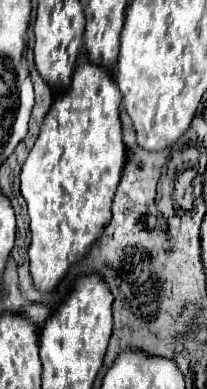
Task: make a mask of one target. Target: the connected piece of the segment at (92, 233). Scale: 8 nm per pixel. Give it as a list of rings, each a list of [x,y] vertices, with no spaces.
[[[80,61],[74,69],[70,89],[60,91],[46,121],[42,123],[42,133],[34,143],[28,159],[24,161],[20,175],[20,191],[28,205],[30,215],[30,273],[32,283],[38,291],[50,293],[58,287],[62,277],[68,273],[70,265],[86,257],[90,247],[100,239],[104,227],[112,219],[112,197],[120,181],[120,173],[126,163],[126,147],[122,143],[122,123],[120,123],[120,101],[122,93],[116,81],[106,69]]]

